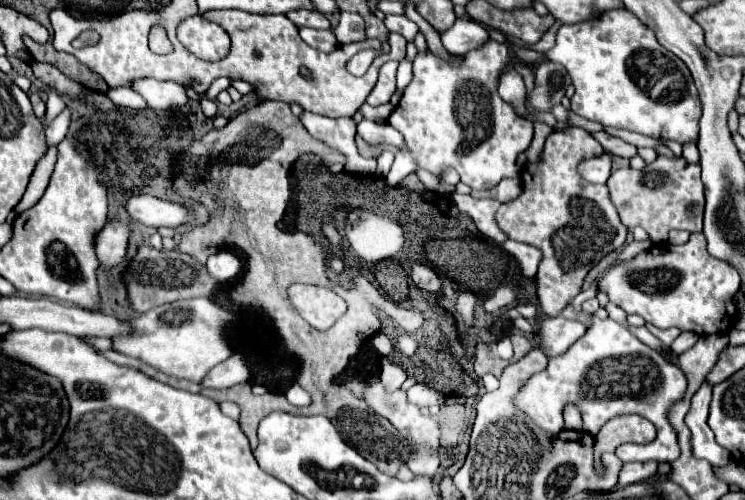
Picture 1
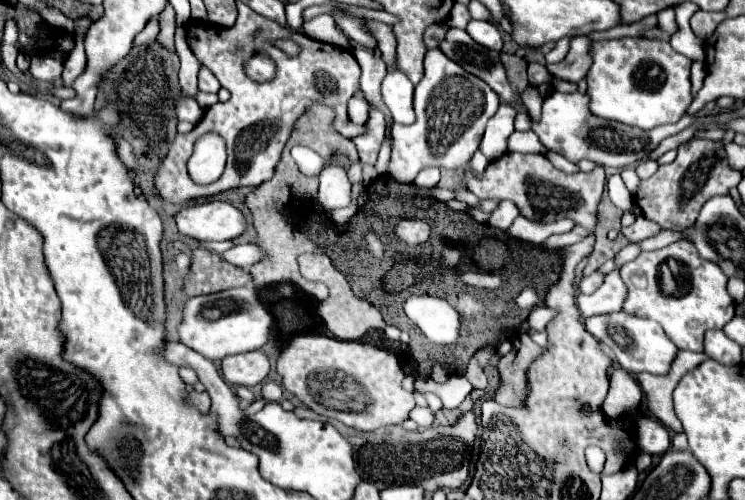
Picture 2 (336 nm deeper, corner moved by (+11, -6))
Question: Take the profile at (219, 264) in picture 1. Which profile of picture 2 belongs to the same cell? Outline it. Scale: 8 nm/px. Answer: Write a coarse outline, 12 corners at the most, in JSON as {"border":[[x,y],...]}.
{"border":[[256,243],[236,245],[222,253],[228,263],[242,269],[266,259]]}

